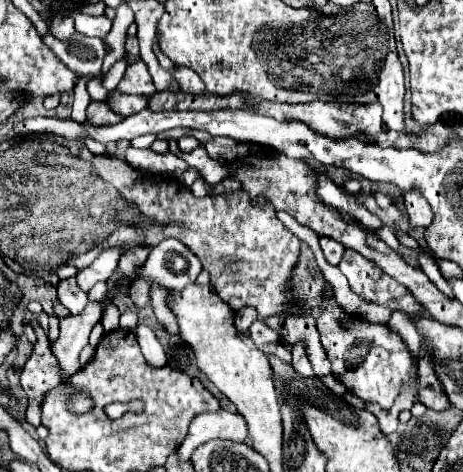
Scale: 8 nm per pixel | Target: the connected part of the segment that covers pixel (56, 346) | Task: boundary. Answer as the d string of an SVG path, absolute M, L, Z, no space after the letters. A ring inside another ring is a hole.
M89 303L81 315L65 317L59 321L61 333L55 341L49 343L49 349L61 363L64 379L61 385L66 385L69 377L79 371L79 361L77 361L79 351L87 345L89 333L99 319L101 319L101 305Z

